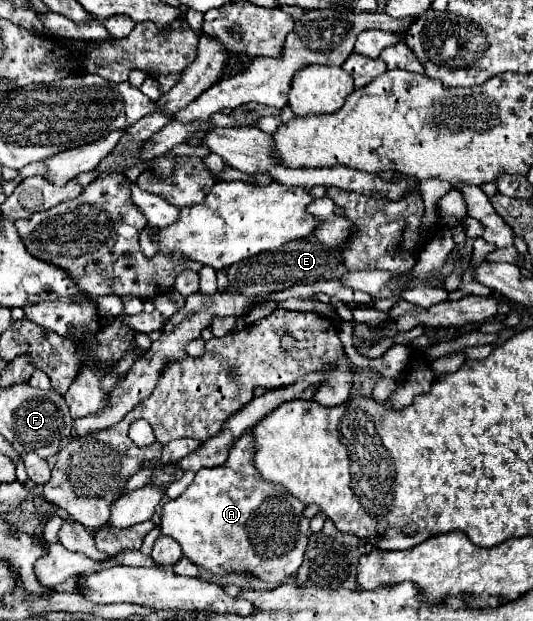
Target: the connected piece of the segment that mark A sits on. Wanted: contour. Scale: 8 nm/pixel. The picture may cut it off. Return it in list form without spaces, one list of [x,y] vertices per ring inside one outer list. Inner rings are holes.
[[[243,433],[233,443],[225,465],[197,471],[193,485],[189,485],[189,489],[177,499],[165,503],[159,529],[163,535],[177,539],[185,557],[189,557],[195,565],[209,569],[217,577],[227,571],[253,571],[253,575],[261,581],[281,583],[285,577],[297,573],[311,537],[309,519],[303,515],[305,507],[307,505],[295,499],[285,487],[273,485],[257,473],[253,465],[253,437],[251,433]]]

